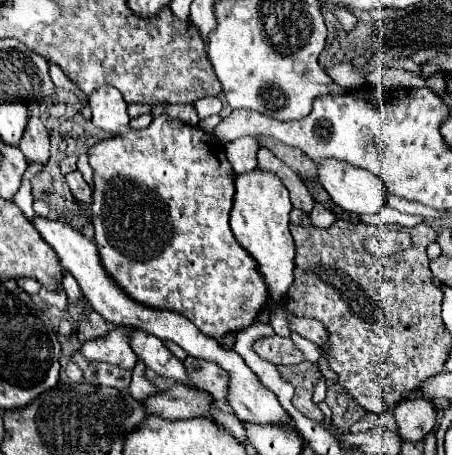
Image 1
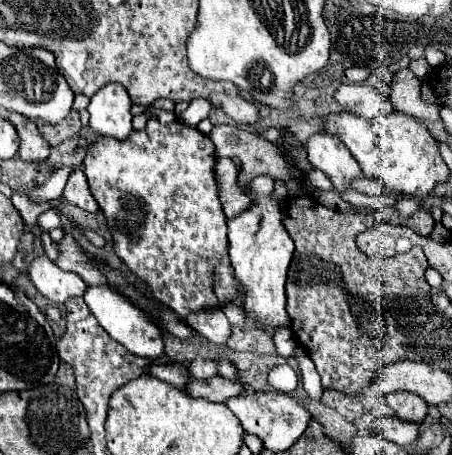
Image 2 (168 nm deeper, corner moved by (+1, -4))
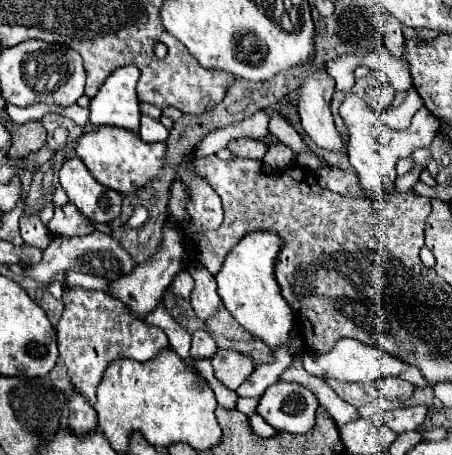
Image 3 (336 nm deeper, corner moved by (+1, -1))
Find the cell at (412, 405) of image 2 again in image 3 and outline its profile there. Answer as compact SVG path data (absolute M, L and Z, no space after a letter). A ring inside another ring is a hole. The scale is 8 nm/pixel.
M382 377L376 381L376 385L386 399L398 399L402 395L414 393L414 385L406 383L404 379L398 379L398 377Z

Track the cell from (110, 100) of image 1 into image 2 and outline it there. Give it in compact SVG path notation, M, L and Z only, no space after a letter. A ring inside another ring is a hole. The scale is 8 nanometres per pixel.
M106 84L100 88L88 104L90 128L100 136L112 136L124 140L132 132L132 102L122 84Z

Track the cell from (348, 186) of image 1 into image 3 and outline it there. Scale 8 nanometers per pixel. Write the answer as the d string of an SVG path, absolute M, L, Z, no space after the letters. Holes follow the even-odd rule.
M318 71L304 79L300 91L302 97L298 103L298 113L308 137L318 147L346 157L346 141L334 127L334 119L330 113L334 81L326 75L326 71Z

